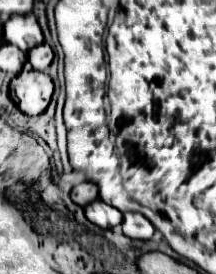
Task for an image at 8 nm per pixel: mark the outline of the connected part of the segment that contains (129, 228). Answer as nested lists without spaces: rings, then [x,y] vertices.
[[[125,212],[121,226],[123,226],[123,234],[135,240],[149,240],[155,232],[153,224],[139,212]]]

